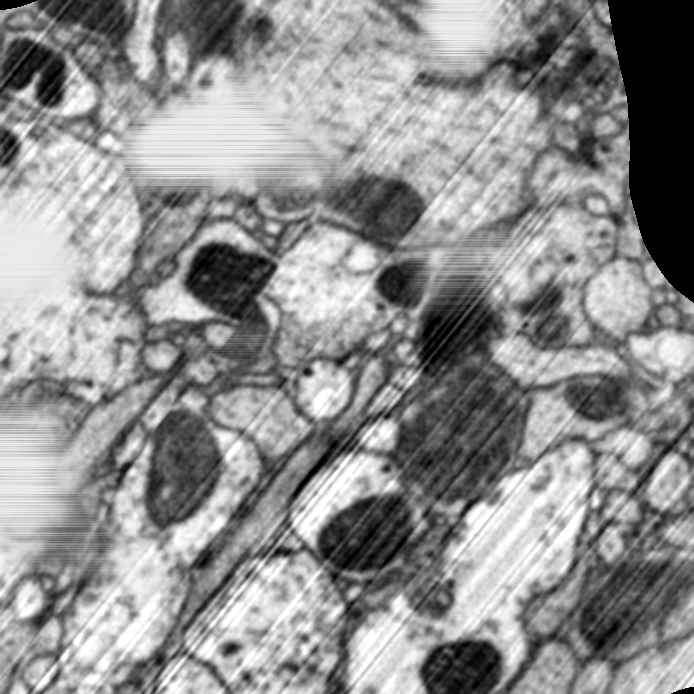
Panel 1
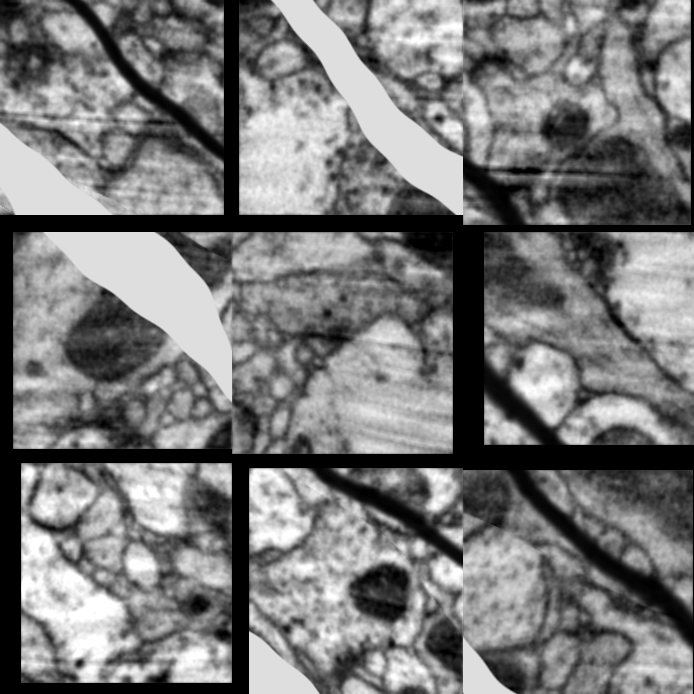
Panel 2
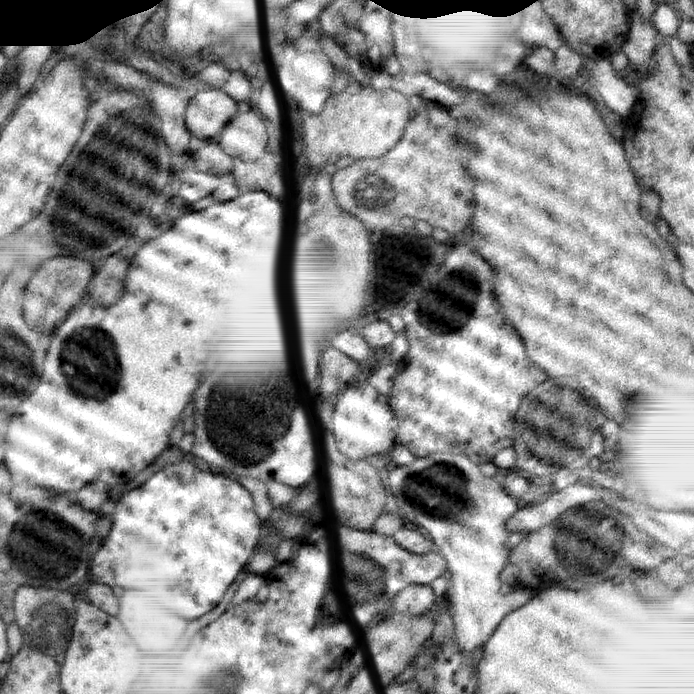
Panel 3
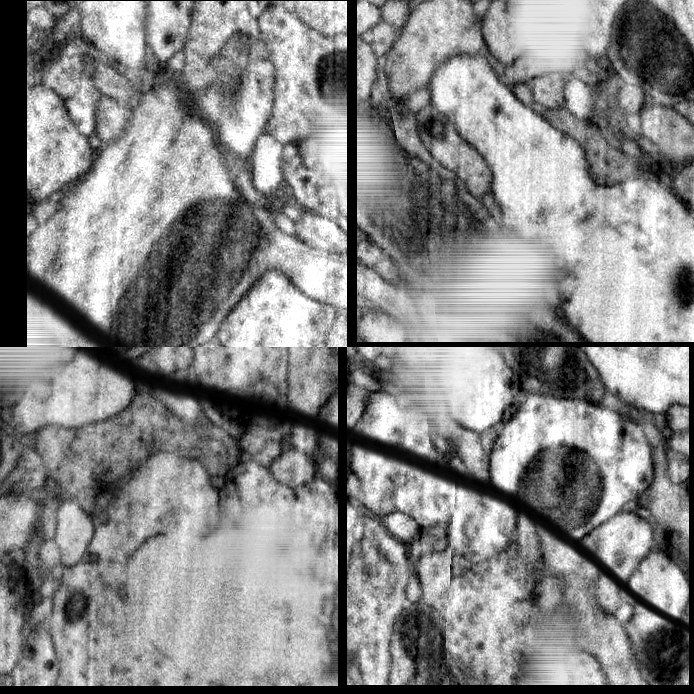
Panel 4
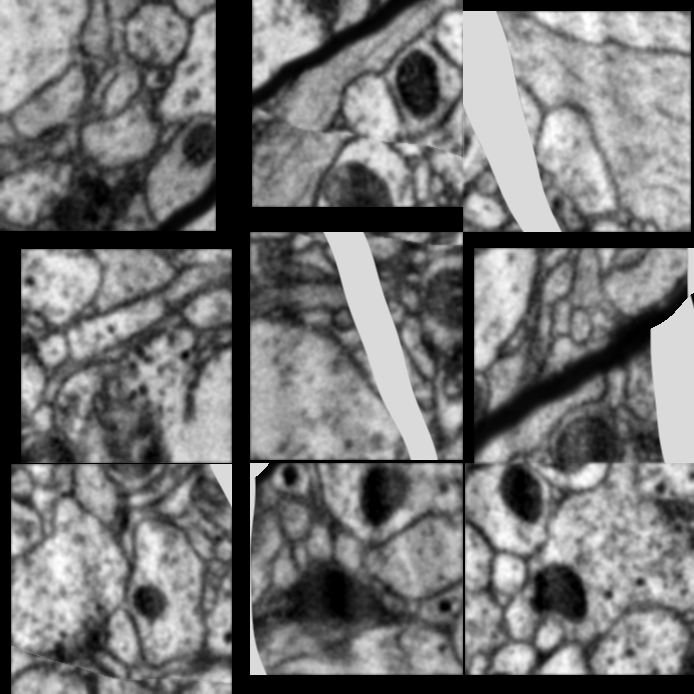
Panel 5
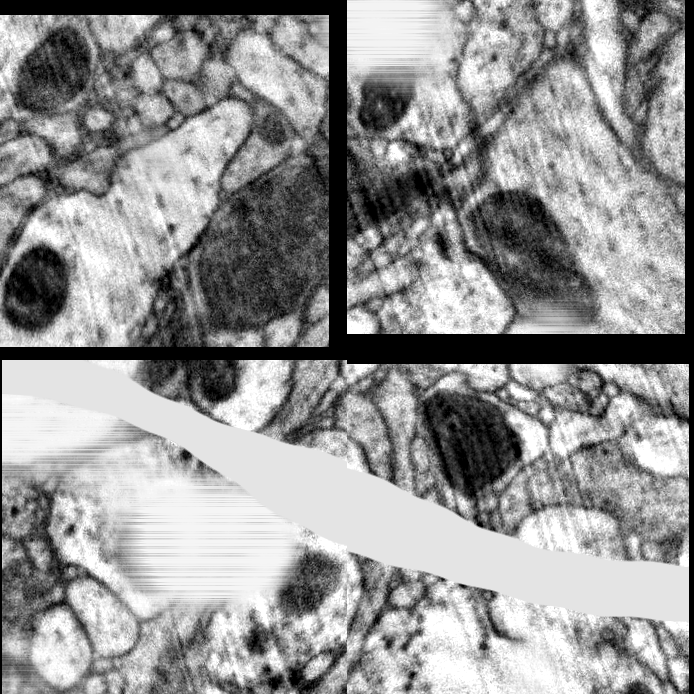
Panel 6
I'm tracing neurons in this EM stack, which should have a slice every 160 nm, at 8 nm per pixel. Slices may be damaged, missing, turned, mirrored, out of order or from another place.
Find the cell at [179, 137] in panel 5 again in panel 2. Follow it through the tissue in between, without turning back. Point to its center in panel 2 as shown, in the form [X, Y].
[25, 645]

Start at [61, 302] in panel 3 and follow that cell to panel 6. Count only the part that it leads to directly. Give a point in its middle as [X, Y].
[5, 206]

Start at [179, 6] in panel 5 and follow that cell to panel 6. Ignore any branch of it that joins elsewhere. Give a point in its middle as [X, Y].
[300, 95]

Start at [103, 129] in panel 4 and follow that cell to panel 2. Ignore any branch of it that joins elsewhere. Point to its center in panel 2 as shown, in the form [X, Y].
[118, 145]

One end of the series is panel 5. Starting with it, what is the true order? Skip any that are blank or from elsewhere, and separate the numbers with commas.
5, 2, 4, 6, 1, 3

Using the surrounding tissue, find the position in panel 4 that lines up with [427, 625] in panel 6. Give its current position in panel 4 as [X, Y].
[284, 513]

